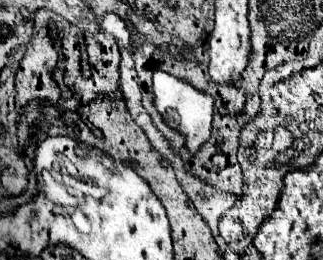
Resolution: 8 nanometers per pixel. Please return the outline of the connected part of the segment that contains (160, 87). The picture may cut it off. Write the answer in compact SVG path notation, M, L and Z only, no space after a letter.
M156 70L154 72L154 104L164 116L166 124L170 124L172 128L180 130L186 136L186 148L190 154L194 154L210 138L210 124L214 116L214 96L212 94L196 90L190 82L176 78L174 74Z

